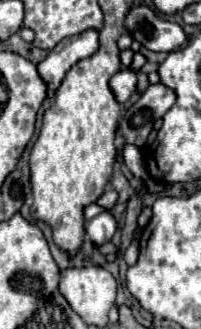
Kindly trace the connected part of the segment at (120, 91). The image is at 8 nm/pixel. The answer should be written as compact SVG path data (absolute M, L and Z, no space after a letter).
M119 70L117 74L111 76L109 80L109 86L111 86L111 92L115 94L117 102L123 104L131 98L131 94L137 90L137 76L135 72L131 70Z

